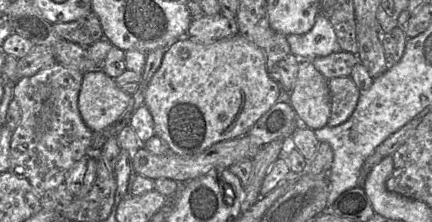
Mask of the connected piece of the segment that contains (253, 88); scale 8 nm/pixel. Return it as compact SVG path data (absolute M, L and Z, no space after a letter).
M241 34L220 39L212 43L202 43L191 39L189 36L184 36L167 48L160 67L149 83L145 93L144 105L148 108L153 117L155 135L166 142L170 152L178 155L195 155L205 151L218 142L248 135L251 127L281 98L286 97L284 97L281 85L267 70L264 51Z

